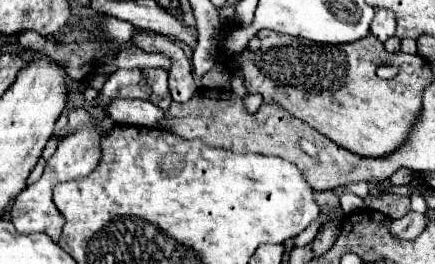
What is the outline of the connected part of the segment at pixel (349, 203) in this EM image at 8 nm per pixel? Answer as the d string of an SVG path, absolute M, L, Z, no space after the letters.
M337 187L337 189L333 189L333 191L337 193L339 203L341 203L341 209L343 209L345 215L351 215L351 213L355 213L355 211L361 211L361 197L345 191L345 187Z

